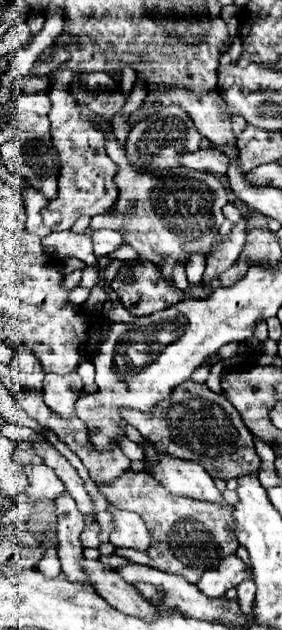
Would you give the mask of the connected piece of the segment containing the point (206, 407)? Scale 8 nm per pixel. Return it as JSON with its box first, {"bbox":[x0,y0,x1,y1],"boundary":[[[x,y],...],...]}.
{"bbox":[123,380,261,480],"boundary":[[[187,380],[175,386],[171,398],[159,402],[151,416],[139,410],[123,410],[123,418],[137,426],[147,440],[161,444],[163,452],[203,464],[213,478],[231,480],[245,474],[259,474],[261,460],[255,452],[251,432],[243,424],[239,412],[235,412],[233,404],[225,396],[209,390],[207,384]]]}

